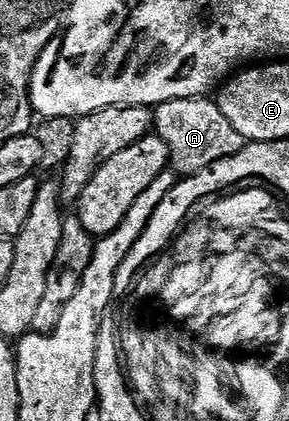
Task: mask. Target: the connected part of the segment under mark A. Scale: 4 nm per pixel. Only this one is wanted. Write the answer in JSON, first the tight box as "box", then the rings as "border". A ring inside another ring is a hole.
{"box":[153,97,247,175],"border":[[[205,97],[171,99],[156,106],[153,127],[156,136],[161,137],[169,148],[169,164],[172,172],[178,175],[203,171],[225,157],[234,157],[247,144],[245,137],[231,127],[231,122],[227,115],[223,115],[216,100]]]}

